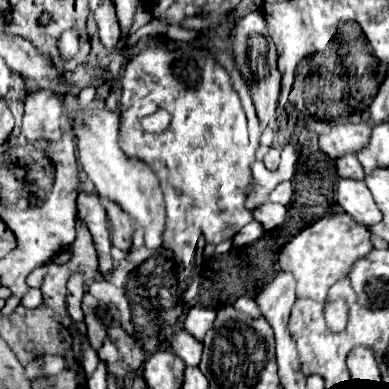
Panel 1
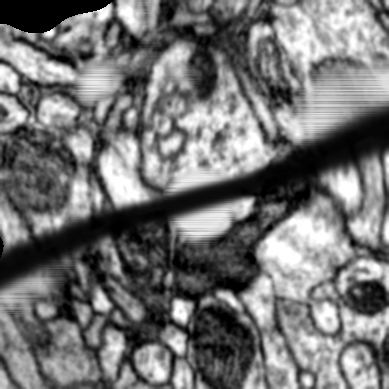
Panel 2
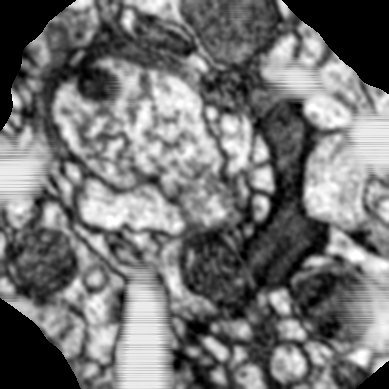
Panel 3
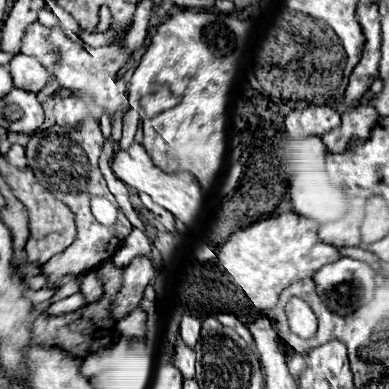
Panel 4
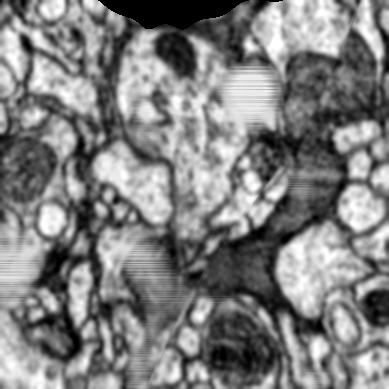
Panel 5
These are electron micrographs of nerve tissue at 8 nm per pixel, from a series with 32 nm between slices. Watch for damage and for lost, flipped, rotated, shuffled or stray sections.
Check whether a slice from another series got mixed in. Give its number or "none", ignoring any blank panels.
none

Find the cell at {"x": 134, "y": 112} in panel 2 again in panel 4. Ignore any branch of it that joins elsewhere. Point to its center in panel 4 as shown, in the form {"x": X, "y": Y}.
{"x": 131, "y": 121}

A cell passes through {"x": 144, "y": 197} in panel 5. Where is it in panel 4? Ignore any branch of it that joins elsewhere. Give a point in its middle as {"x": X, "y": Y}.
{"x": 180, "y": 196}

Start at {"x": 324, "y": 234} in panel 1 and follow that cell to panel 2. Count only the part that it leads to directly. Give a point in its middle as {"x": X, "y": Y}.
{"x": 297, "y": 255}

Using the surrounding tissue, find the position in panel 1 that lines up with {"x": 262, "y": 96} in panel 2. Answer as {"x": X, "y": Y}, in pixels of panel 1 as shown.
{"x": 250, "y": 90}

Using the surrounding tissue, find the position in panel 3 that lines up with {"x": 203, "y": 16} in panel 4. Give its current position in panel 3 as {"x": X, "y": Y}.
{"x": 71, "y": 77}

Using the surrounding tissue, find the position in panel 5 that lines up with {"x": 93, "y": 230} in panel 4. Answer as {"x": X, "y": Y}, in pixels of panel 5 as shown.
{"x": 34, "y": 242}

